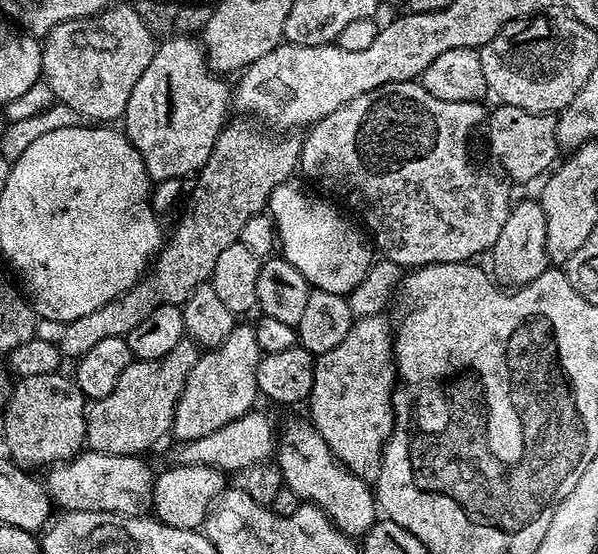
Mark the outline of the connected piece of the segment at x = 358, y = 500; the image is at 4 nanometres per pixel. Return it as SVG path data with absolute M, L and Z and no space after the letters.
M309 419L290 420L283 428L281 425L276 436L276 463L282 472L283 485L291 488L299 501L323 508L345 536L361 538L374 525L376 496L371 485L342 467Z

